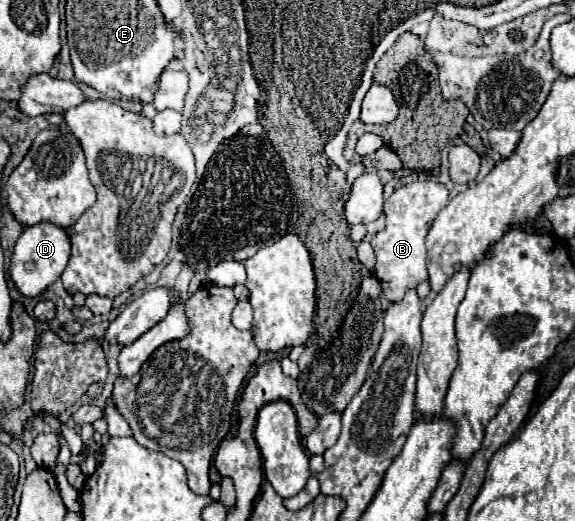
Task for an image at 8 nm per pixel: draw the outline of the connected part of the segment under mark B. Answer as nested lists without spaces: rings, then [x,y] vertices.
[[[417,180],[413,184],[405,184],[399,190],[395,190],[391,198],[385,202],[387,226],[383,232],[373,236],[371,246],[375,248],[375,254],[377,254],[373,276],[381,282],[389,302],[401,300],[407,288],[415,288],[419,282],[427,280],[425,238],[435,216],[439,214],[441,208],[447,206],[447,202],[449,202],[449,190],[443,184],[433,180],[427,180],[427,182]]]

